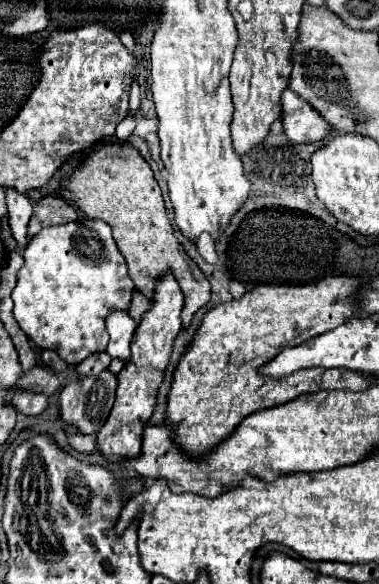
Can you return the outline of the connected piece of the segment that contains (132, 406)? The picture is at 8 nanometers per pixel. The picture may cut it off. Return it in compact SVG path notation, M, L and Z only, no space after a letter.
M168 271L168 273L160 275L156 281L152 307L142 315L142 319L136 327L136 333L132 339L132 357L130 357L130 361L126 361L124 369L118 373L118 389L116 389L114 407L96 437L98 449L110 461L120 461L124 457L140 455L142 429L154 411L156 393L162 383L164 369L168 365L172 343L182 327L182 321L180 321L182 305L184 305L184 293L182 293L174 273Z

